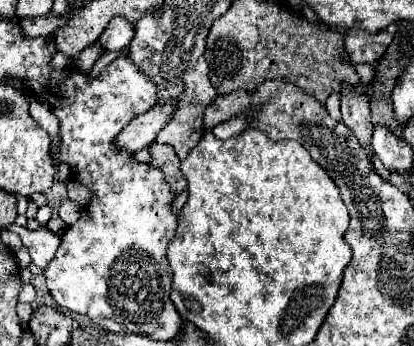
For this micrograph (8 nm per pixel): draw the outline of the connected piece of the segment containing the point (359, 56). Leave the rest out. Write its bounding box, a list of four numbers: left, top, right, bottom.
[345,23,397,64]

